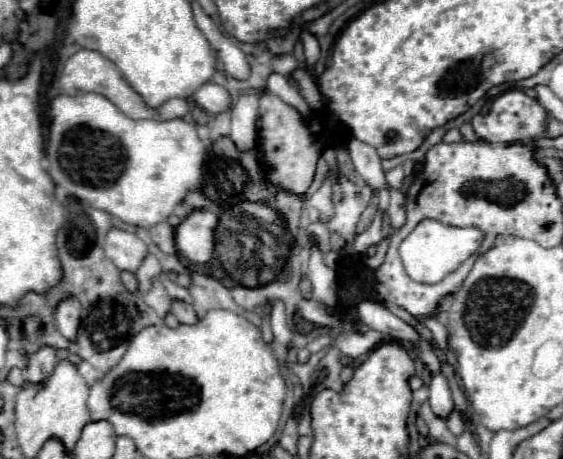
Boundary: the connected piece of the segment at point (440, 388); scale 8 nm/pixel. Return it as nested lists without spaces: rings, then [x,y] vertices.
[[[440,373],[440,375],[434,375],[434,377],[430,379],[430,383],[428,383],[428,389],[430,389],[430,399],[428,399],[428,403],[430,403],[432,411],[434,411],[438,417],[446,419],[446,417],[450,415],[450,411],[454,409],[452,393],[450,393],[450,387],[448,387],[446,377],[444,377],[442,373]]]

